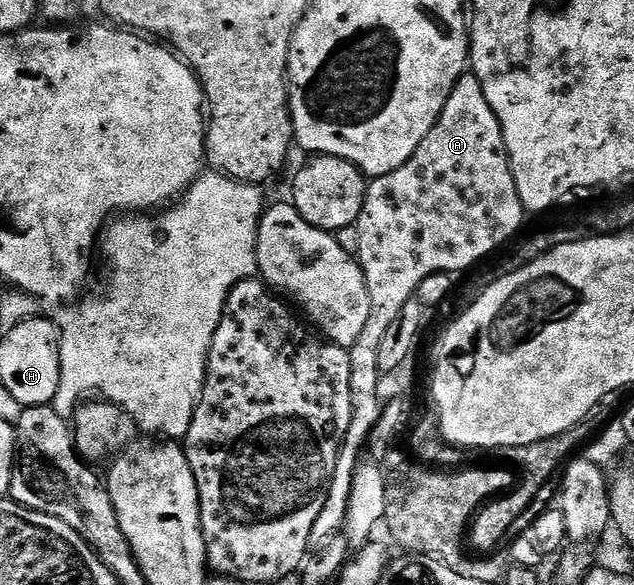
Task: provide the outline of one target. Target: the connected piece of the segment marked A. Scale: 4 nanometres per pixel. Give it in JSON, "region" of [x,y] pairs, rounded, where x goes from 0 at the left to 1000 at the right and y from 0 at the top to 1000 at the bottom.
{"region":[[[744,125],[729,128],[719,138],[713,159],[707,159],[707,173],[700,173],[700,186],[688,214],[681,214],[675,234],[662,241],[662,255],[656,255],[656,262],[650,262],[650,268],[642,279],[631,282],[631,289],[585,304],[577,321],[574,350],[562,383],[568,398],[568,426],[562,441],[580,487],[584,533],[562,590],[549,597],[555,638],[555,720],[549,726],[549,740],[539,749],[539,766],[533,769],[530,802],[524,809],[514,862],[511,870],[505,870],[505,884],[498,884],[492,911],[483,920],[483,933],[491,944],[509,942],[521,926],[535,920],[544,903],[558,803],[573,783],[571,769],[577,764],[577,749],[582,752],[588,745],[596,725],[599,581],[606,578],[606,569],[612,569],[618,549],[631,542],[645,511],[658,506],[659,489],[662,480],[669,480],[669,474],[738,462],[746,450],[754,450],[765,436],[776,434],[797,409],[808,407],[822,391],[823,368],[826,369],[826,356],[814,323],[814,309],[808,303],[808,282],[801,255],[795,248],[789,207],[776,179],[770,179],[763,152],[751,130]]]}

